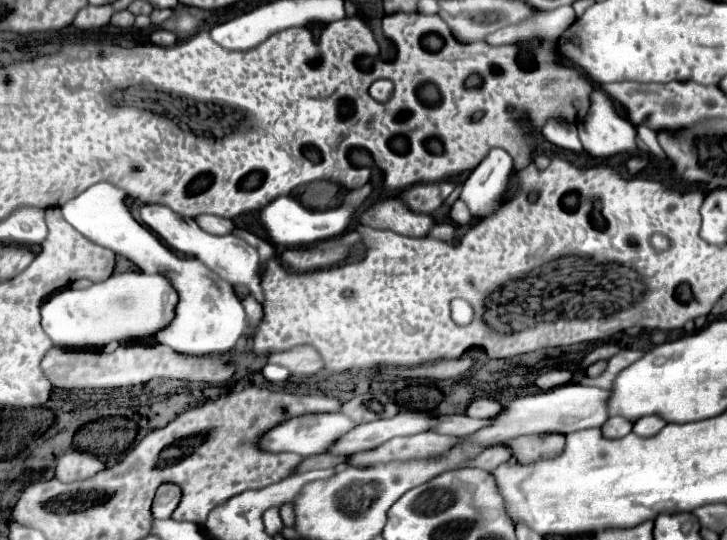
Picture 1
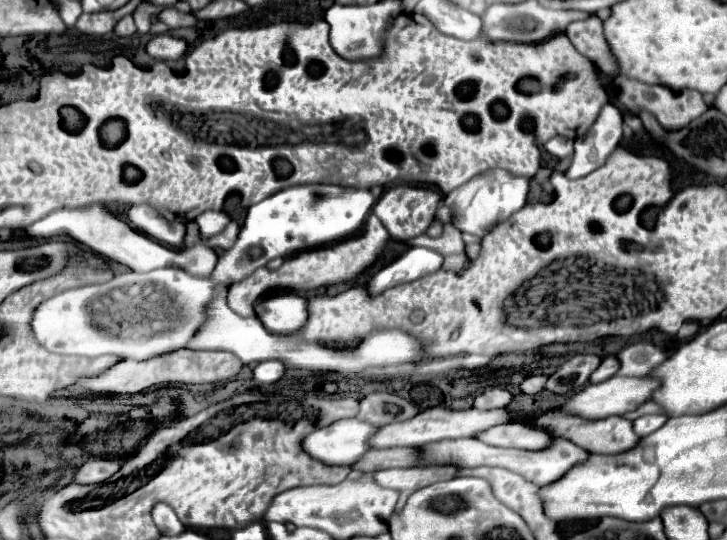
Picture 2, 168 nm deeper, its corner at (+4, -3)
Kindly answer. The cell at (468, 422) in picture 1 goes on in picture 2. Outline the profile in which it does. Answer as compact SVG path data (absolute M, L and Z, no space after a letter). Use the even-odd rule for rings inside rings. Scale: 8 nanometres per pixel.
M506 422L506 424L492 426L484 432L478 432L476 438L490 446L522 448L522 450L538 450L538 448L550 444L548 434L542 434L540 430L534 430L534 428L518 424L518 422ZM510 444L514 444L514 446L510 446Z

